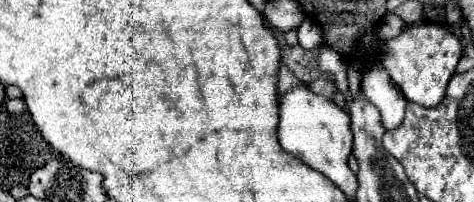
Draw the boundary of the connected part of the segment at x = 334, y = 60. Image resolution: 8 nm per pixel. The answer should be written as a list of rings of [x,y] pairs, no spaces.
[[[320,47],[320,59],[318,59],[320,71],[330,73],[342,93],[348,93],[348,81],[346,81],[346,59],[332,47]]]

